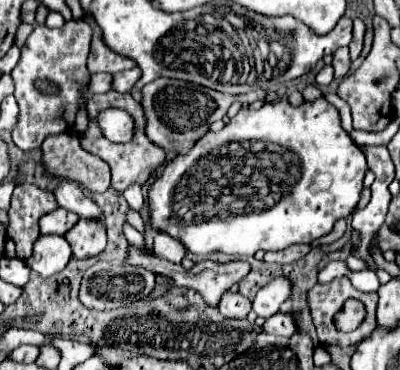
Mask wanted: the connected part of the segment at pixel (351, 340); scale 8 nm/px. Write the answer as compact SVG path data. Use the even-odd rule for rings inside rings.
M337 277L337 279L333 279L333 281L325 283L325 285L315 285L315 287L307 293L307 303L309 303L313 323L315 323L315 327L317 327L319 343L321 343L321 345L341 345L341 347L345 347L345 345L357 345L357 343L361 343L363 339L367 339L367 337L371 335L371 331L375 329L375 325L377 325L377 323L375 323L375 303L377 303L377 299L379 299L377 293L361 293L361 291L357 291L347 277ZM349 297L359 299L359 301L365 303L365 307L367 307L367 317L365 317L365 321L361 323L361 327L359 327L355 333L341 333L341 331L335 327L335 323L333 323L333 315L343 307L343 301L349 299Z

